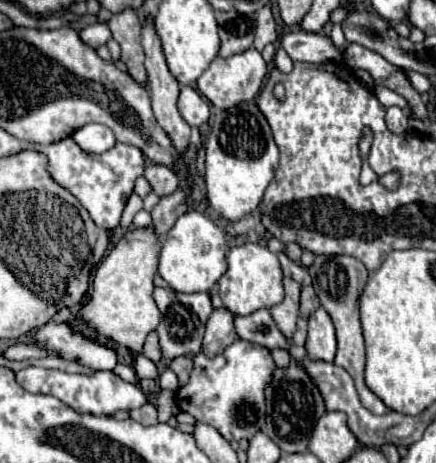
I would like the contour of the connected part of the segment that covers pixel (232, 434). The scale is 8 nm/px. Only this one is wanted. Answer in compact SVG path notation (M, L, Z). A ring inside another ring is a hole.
M240 338L214 358L200 352L194 358L194 370L188 384L176 394L178 406L198 422L214 426L228 442L252 438L256 432L264 430L266 424L264 388L268 386L268 380L272 380L272 368L274 360L268 348Z

